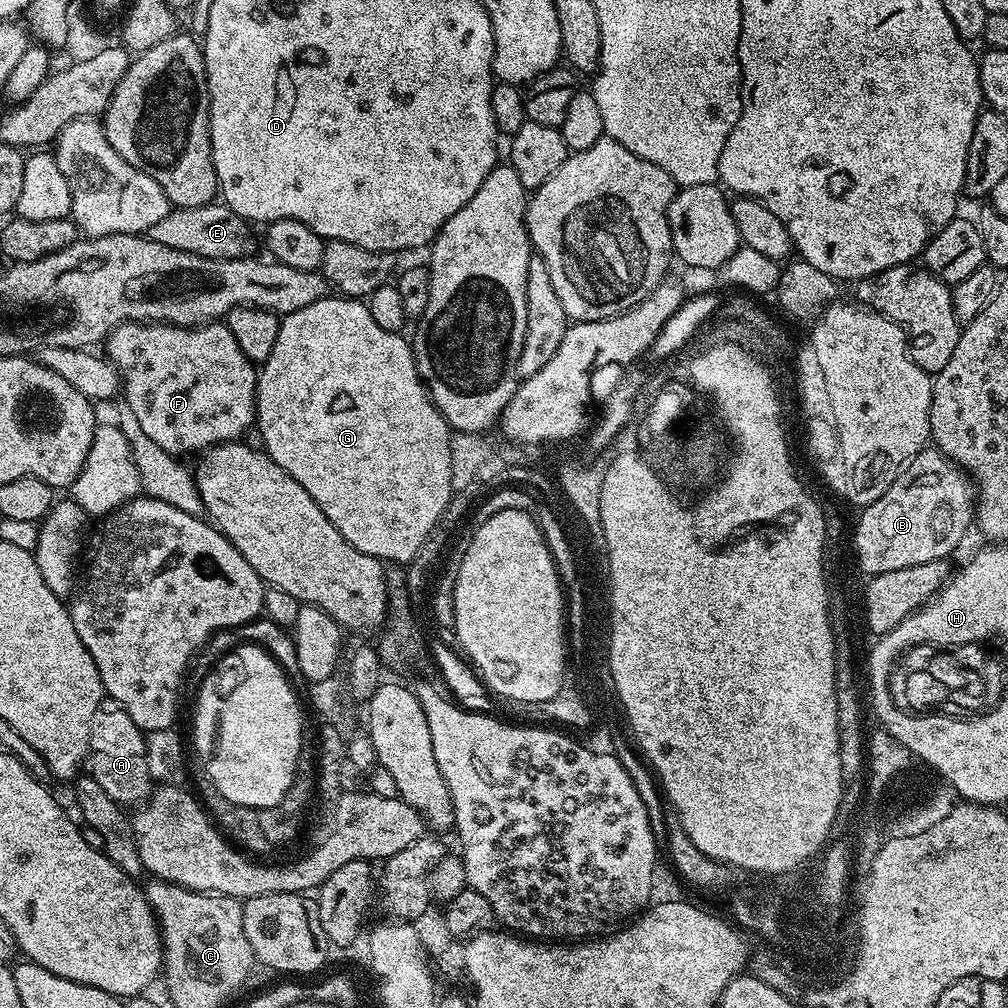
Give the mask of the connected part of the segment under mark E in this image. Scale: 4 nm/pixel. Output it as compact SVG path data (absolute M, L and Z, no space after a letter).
M213 202L194 206L193 208L173 207L154 226L150 226L146 235L161 246L170 246L174 250L186 250L190 254L198 254L202 258L215 260L243 260L251 257L256 248L252 241L249 221L244 220L234 210L230 210L223 202Z

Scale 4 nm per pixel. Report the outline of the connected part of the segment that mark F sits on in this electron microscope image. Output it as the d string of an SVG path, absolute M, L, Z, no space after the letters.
M129 322L119 324L113 332L108 333L106 345L108 344L107 359L111 361L113 367L119 373L122 385L122 400L133 410L138 418L139 425L142 426L143 433L156 442L162 450L177 458L184 458L187 452L199 454L207 449L217 446L228 446L236 440L249 427L253 427L256 418L256 378L258 375L257 365L253 364L246 354L242 354L242 346L230 334L227 323L213 322L211 324L201 324L195 328L180 328L176 324L154 324L151 322Z

